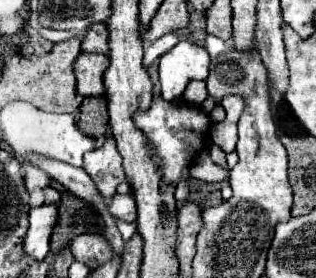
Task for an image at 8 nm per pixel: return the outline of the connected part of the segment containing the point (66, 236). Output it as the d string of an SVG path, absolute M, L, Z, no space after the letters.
M65 193L59 201L59 223L51 237L51 249L53 253L59 253L63 247L69 245L69 239L73 239L73 235L81 235L85 231L101 235L103 229L105 225L95 205L85 203L71 193Z

